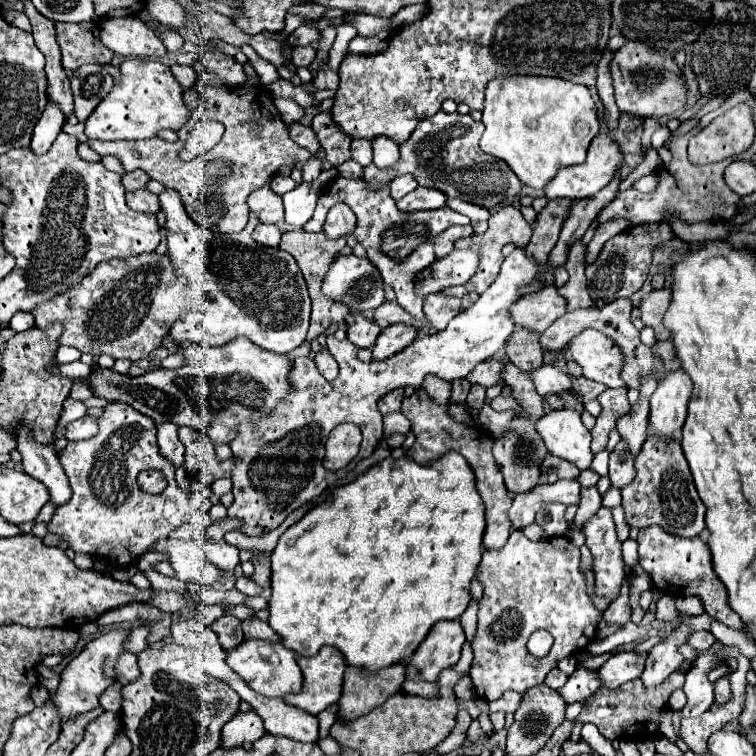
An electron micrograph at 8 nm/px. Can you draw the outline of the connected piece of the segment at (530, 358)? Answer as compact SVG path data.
M516 328L510 342L506 344L506 354L524 374L542 366L544 352L542 352L538 340L540 340L540 334L528 332L524 328Z

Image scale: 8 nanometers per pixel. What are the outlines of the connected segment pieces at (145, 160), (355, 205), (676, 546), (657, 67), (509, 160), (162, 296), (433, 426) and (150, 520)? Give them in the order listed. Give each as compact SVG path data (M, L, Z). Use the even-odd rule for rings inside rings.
M202 70L194 84L200 96L200 106L190 108L190 120L182 126L176 142L166 142L158 136L148 140L90 140L90 148L100 156L114 154L122 160L126 172L144 170L152 180L158 180L166 188L174 188L190 218L210 232L242 232L248 224L248 196L266 186L284 164L290 162L306 162L312 154L302 150L296 142L286 134L286 122L282 120L278 108L274 106L274 96L262 84L242 84L228 86L222 78L212 74L210 70ZM198 120L218 120L226 126L222 140L206 154L184 162L178 158L178 150L182 150L182 140L192 130L192 122ZM210 162L226 162L232 168L230 176L212 178L204 174L204 168Z
M340 176L334 178L332 182L328 182L328 190L324 188L320 192L316 212L314 212L312 220L304 226L304 230L306 232L322 231L328 210L332 206L332 198L336 198L340 202L346 202L352 208L352 212L356 214L356 218L358 218L356 230L354 230L356 242L360 242L366 248L368 258L380 270L384 282L394 288L398 304L425 325L427 320L423 312L424 300L416 295L415 292L412 292L414 266L428 266L428 262L434 262L436 260L436 254L434 254L434 238L436 238L436 234L440 234L442 230L446 230L446 228L450 228L454 224L470 224L470 218L462 216L462 214L458 214L458 212L454 212L450 208L402 212L402 210L398 210L396 202L390 198L388 186L380 188L380 190L370 190L370 188L362 186L362 184L366 184L366 182L348 180L348 178L340 178ZM344 184L356 184L356 186L344 188Z
M648 526L638 532L638 556L640 566L650 574L654 586L660 592L668 592L672 596L680 594L694 594L704 602L706 612L716 618L718 622L740 630L742 618L728 606L728 594L722 586L720 578L712 570L712 554L708 550L708 544L700 538L678 538L668 532L664 532L660 526Z
M628 40L620 50L614 52L610 72L616 90L616 104L622 112L636 118L662 118L674 116L686 106L686 78L682 68L676 64L670 50L658 50L636 40Z
M510 76L510 78L494 78L486 86L482 124L486 126L480 148L486 154L492 154L504 160L510 170L530 188L544 190L544 186L556 176L562 166L582 164L586 160L586 150L592 138L598 134L598 116L596 104L586 86L548 76Z
M152 252L130 256L126 260L110 258L100 262L80 284L42 306L36 306L32 314L38 328L52 322L60 322L64 326L58 340L60 344L74 346L92 356L110 354L114 358L128 358L136 362L162 344L162 338L188 306L190 300L176 284L170 256Z
M418 388L410 398L404 398L402 414L412 422L412 432L416 436L416 442L408 450L408 456L412 460L416 460L418 464L428 464L428 462L440 458L442 454L446 454L448 450L456 450L468 460L468 464L472 466L472 470L476 474L476 488L478 488L478 492L480 492L480 496L486 504L484 546L488 550L502 548L506 544L508 536L510 536L510 530L512 530L510 520L508 520L508 510L510 510L512 496L508 496L508 490L506 490L504 480L502 480L502 472L498 470L498 466L494 462L494 456L492 456L494 438L490 434L486 434L482 428L472 428L472 426L454 422L448 416L448 406L434 404L422 388Z
M110 402L96 422L98 434L94 438L70 442L58 454L74 494L66 506L54 512L48 532L60 536L74 552L104 558L112 568L130 568L136 558L182 524L176 514L188 496L174 480L176 468L158 452L156 426L150 418L124 402ZM142 470L160 470L168 482L166 490L160 494L140 490L136 476Z

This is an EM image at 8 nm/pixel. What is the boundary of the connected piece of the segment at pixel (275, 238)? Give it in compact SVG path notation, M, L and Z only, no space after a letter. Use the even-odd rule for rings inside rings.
M258 224L256 230L252 232L252 238L254 238L258 244L276 248L276 246L280 244L280 230L278 230L278 226L274 226L274 224Z

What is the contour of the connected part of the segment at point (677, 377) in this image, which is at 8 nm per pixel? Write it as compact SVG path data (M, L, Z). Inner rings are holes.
M672 370L658 382L650 398L650 432L662 438L678 438L686 420L692 382L684 370Z

